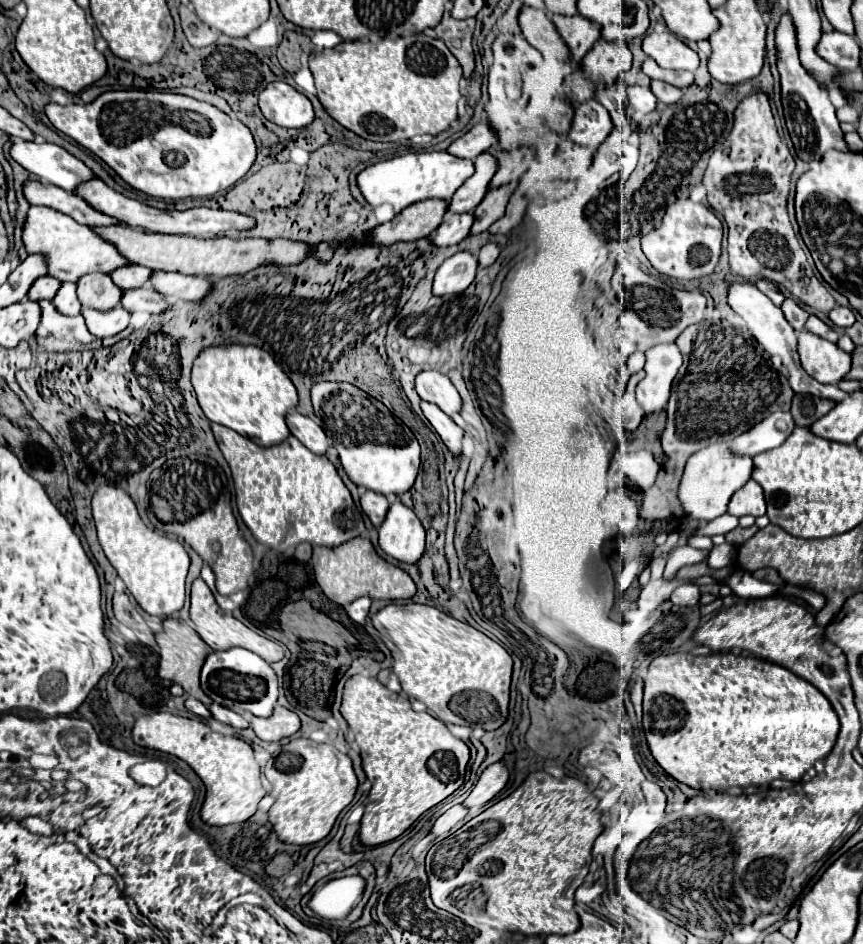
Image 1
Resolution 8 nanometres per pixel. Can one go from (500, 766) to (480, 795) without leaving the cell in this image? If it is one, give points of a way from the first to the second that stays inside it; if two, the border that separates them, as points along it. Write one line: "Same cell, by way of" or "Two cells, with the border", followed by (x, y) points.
Same cell, by way of (485, 780)

